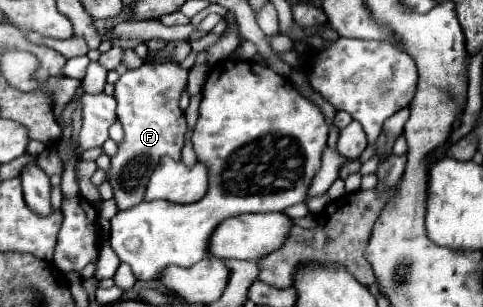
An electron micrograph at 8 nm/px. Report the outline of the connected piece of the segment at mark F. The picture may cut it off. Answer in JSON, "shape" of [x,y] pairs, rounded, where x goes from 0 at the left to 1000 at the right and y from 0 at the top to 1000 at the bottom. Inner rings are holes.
{"shape":[[[298,205],[290,225],[261,231],[240,264],[236,316],[244,329],[244,388],[257,414],[257,453],[244,472],[244,498],[232,511],[224,596],[232,603],[244,687],[294,661],[306,577],[319,557],[331,511],[373,505],[389,407],[381,368],[369,349],[369,329],[377,290],[385,283],[385,264],[389,231],[373,225],[373,212],[364,205]]]}

